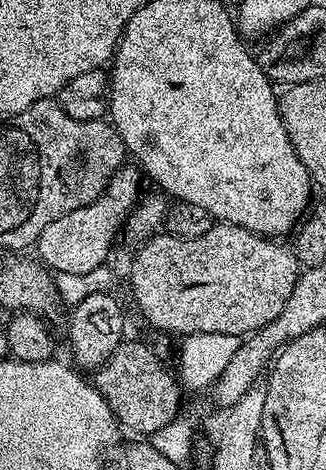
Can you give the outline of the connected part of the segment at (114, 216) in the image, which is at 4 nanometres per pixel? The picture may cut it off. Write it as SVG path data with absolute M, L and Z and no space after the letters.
M138 167L118 168L93 210L80 208L78 212L70 212L49 222L49 226L45 226L45 230L41 230L37 241L38 259L52 273L68 276L68 278L89 274L89 270L104 267L108 263L107 255L110 254L111 247L115 244L115 238L117 242L117 233L120 231L121 225L140 200L139 176L141 180L141 172Z

